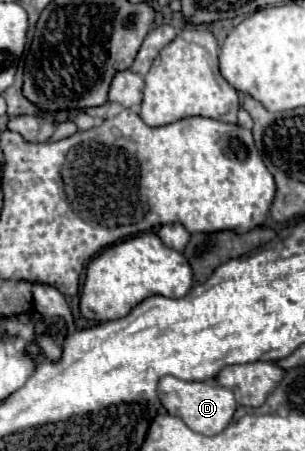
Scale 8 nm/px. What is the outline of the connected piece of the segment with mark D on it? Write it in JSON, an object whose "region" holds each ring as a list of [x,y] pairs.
{"region":[[[161,377],[157,385],[159,401],[167,409],[169,415],[183,419],[193,431],[203,435],[217,435],[221,433],[233,419],[237,409],[235,397],[225,387],[219,387],[211,381],[181,381],[177,377]]]}

